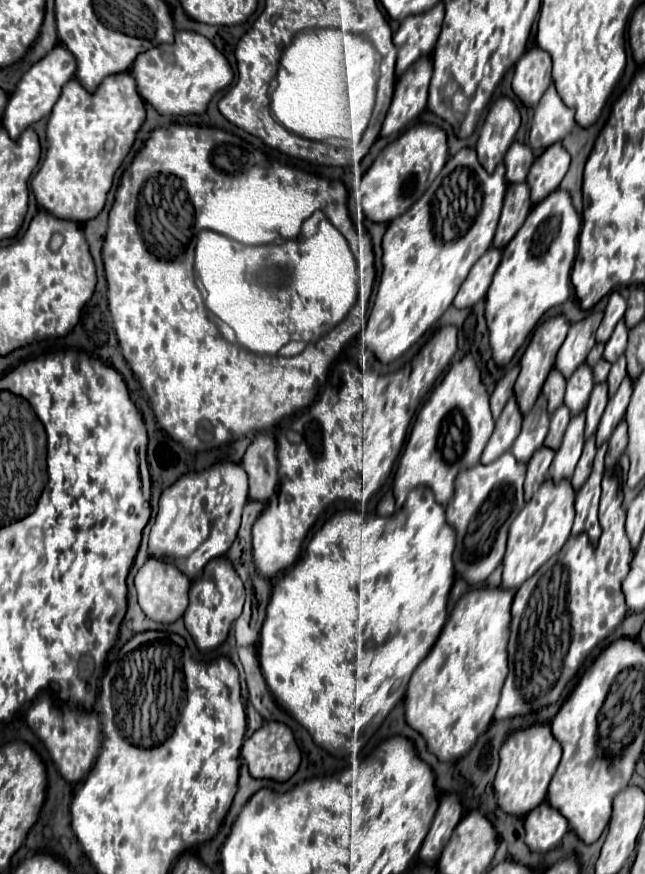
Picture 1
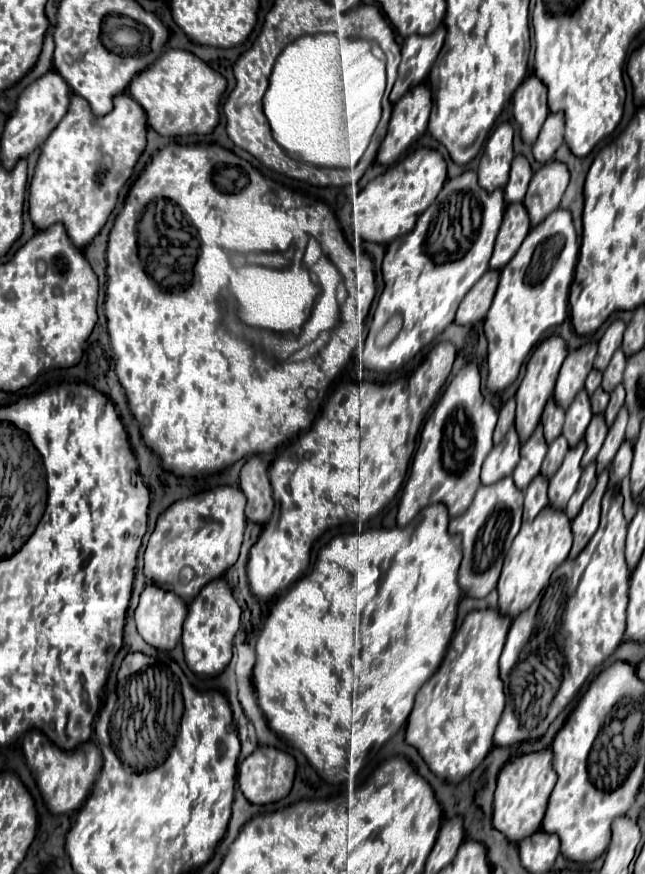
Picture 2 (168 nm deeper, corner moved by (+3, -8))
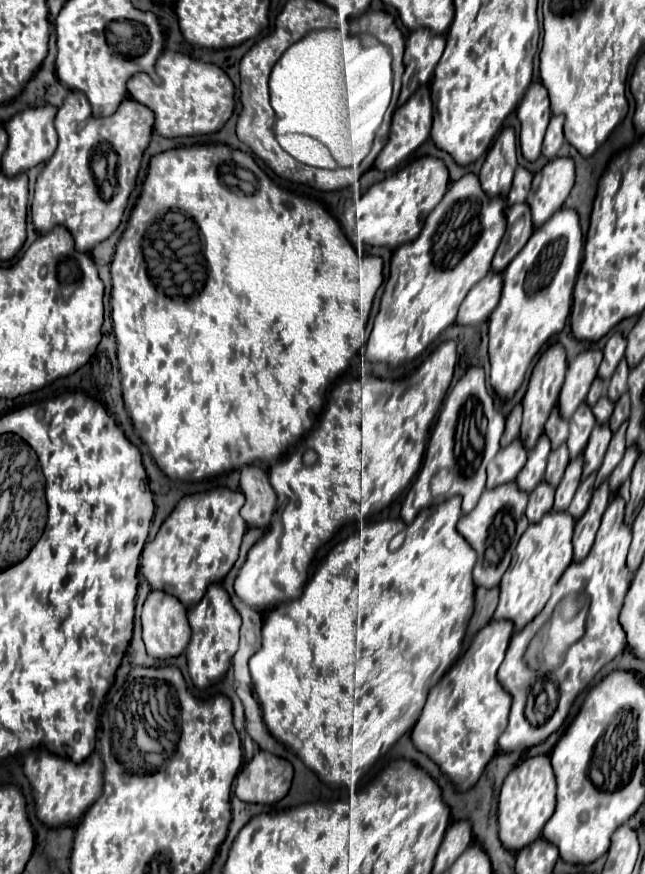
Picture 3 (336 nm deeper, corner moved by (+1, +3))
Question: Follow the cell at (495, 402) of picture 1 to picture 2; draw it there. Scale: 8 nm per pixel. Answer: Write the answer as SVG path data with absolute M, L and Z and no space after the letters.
M507 399L503 407L499 409L499 421L497 421L495 435L493 435L495 443L499 443L505 437L507 429L513 425L513 419L515 419L515 399Z

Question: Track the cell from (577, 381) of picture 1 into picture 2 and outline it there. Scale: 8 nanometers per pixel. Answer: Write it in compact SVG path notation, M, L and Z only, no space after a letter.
M579 391L579 395L575 395L571 407L567 407L567 415L565 415L565 425L563 425L563 435L569 441L569 445L577 445L583 435L585 429L591 421L591 403L589 403L589 395L587 391Z

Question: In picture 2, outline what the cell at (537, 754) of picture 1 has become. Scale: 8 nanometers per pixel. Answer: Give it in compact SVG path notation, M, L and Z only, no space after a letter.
M543 749L507 761L497 777L495 801L493 801L493 827L499 829L509 841L521 841L533 835L541 827L541 819L547 809L547 799L555 787L557 773L553 771L553 751Z

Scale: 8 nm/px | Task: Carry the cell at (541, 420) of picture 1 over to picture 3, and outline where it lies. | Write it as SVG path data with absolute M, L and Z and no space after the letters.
M543 434L537 442L537 446L529 452L529 458L527 458L527 464L525 468L519 472L517 476L517 488L521 492L533 492L535 486L539 482L543 482L543 474L545 474L545 468L547 468L547 456L551 452L551 444L549 444L549 438Z

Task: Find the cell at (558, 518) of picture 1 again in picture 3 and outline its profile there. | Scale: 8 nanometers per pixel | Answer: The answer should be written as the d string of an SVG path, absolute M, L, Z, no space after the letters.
M549 512L541 522L531 524L525 530L515 550L515 562L501 580L501 598L493 616L495 620L511 620L515 624L515 632L519 632L545 608L553 586L573 562L573 526L575 520L569 512Z

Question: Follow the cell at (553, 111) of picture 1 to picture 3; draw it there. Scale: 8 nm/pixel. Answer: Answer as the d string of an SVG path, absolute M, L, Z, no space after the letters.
M553 116L545 134L545 142L543 142L543 156L553 160L559 152L559 148L563 146L565 138L563 138L563 116Z

